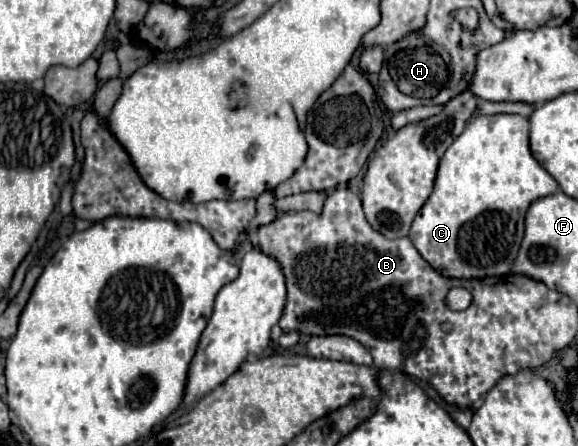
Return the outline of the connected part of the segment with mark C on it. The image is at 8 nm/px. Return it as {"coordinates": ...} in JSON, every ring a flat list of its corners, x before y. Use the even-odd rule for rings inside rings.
{"coordinates":[[476,115,442,155,434,191,418,211,410,229,410,239,428,265,442,271,444,277,472,279,510,273,524,237,526,209,532,201,558,191,556,179,530,153,528,129,528,117,522,115]]}

